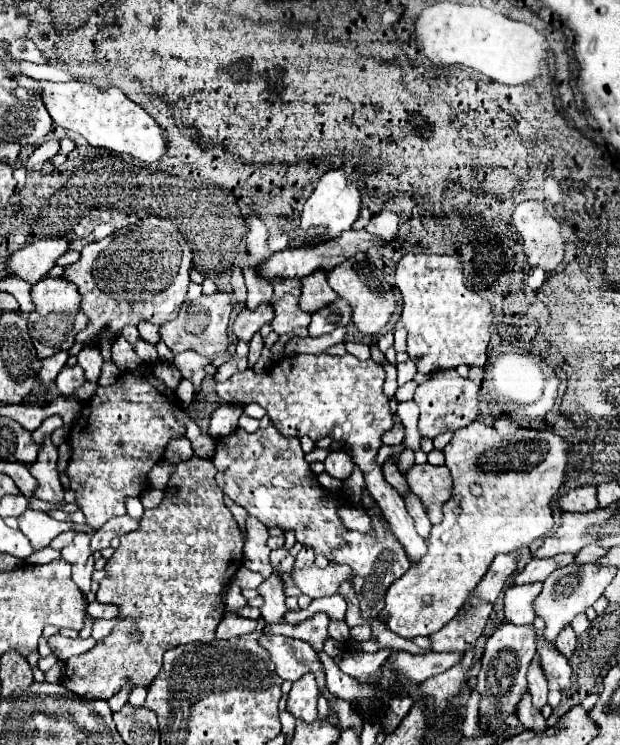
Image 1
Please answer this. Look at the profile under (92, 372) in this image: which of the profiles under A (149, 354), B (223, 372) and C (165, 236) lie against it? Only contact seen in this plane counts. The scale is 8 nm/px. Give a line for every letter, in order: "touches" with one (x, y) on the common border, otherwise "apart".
A: apart
B: apart
C: touches (92, 344)

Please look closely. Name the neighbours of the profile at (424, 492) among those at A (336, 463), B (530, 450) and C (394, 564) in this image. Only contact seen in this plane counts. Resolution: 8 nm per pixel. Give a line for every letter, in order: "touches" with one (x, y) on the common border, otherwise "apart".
A: apart
B: touches (451, 479)
C: apart

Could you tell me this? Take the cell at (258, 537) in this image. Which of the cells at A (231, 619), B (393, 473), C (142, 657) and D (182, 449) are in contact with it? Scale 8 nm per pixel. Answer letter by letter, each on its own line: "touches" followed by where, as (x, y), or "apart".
A: apart
B: apart
C: touches (242, 553)
D: apart

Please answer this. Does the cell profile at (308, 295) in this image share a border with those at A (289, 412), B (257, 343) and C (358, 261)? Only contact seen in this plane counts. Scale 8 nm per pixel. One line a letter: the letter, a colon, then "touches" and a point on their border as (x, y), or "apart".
A: apart
B: apart
C: touches (329, 285)

